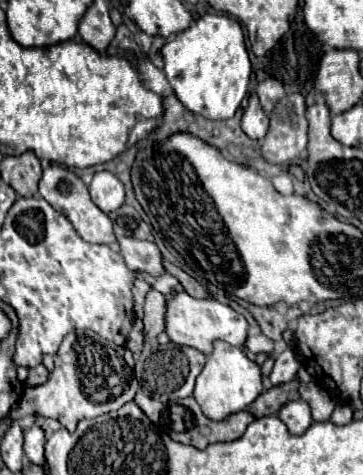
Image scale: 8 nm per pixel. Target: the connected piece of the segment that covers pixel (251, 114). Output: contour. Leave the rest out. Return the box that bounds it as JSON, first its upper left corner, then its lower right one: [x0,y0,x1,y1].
[242,94,268,140]

